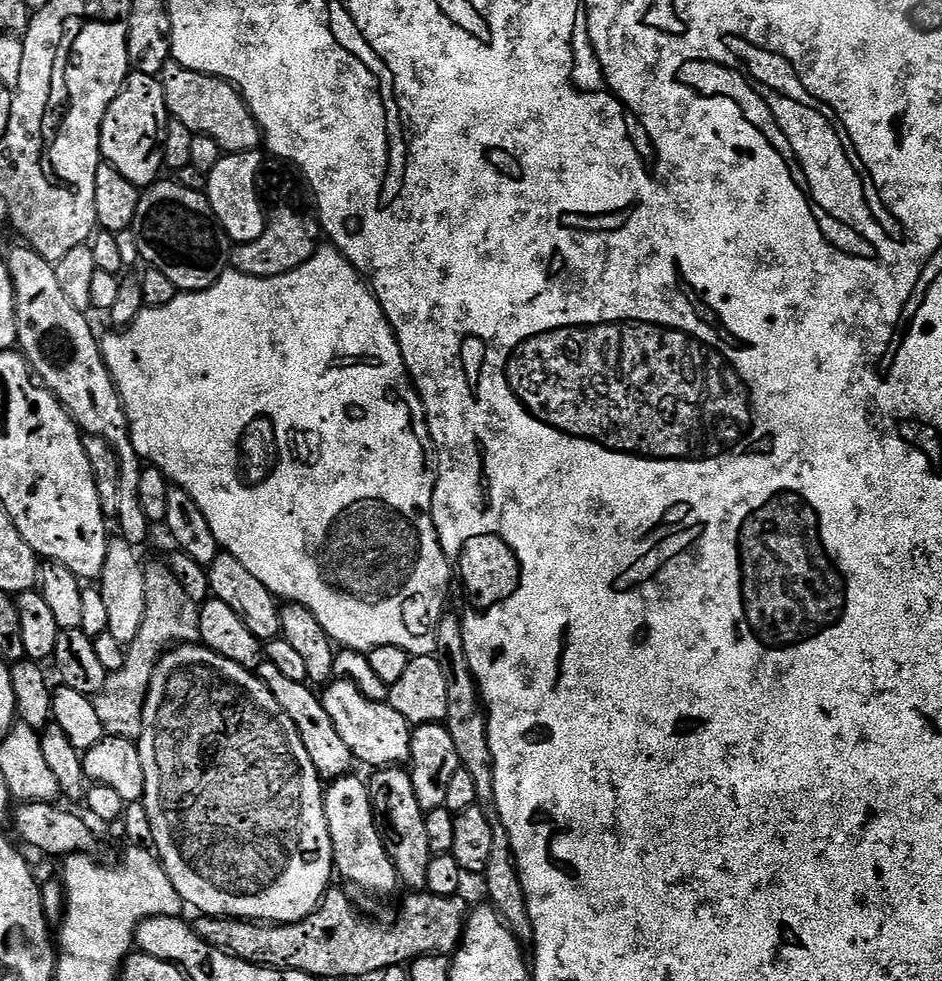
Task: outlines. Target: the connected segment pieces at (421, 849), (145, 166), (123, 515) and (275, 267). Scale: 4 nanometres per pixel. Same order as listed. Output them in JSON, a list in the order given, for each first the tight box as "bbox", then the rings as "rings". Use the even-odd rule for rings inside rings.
[{"bbox":[367,766,433,890],"rings":[[[393,766],[371,773],[372,780],[367,781],[368,797],[372,803],[372,813],[376,819],[376,828],[384,843],[388,857],[396,868],[396,879],[408,890],[426,889],[426,873],[430,871],[433,855],[430,842],[426,842],[426,815],[414,794],[414,782],[411,771],[400,766]]]},{"bbox":[101,72,169,190],"rings":[[[132,72],[118,98],[110,102],[106,118],[102,118],[101,157],[110,166],[114,166],[114,170],[118,170],[122,178],[134,182],[137,188],[143,190],[152,187],[162,176],[164,143],[169,119],[166,98],[159,79],[141,72]]]},{"bbox":[6,246,150,546],"rings":[[[19,246],[20,248],[12,248],[6,252],[7,264],[9,268],[9,276],[13,280],[14,298],[16,299],[16,318],[17,318],[17,345],[19,351],[22,353],[25,360],[28,361],[29,368],[32,369],[33,373],[38,377],[39,383],[43,387],[47,388],[49,392],[52,392],[60,400],[60,405],[68,410],[71,414],[73,422],[76,423],[77,428],[80,429],[81,433],[89,436],[97,436],[102,438],[106,442],[110,442],[110,446],[114,450],[114,454],[118,458],[120,463],[120,489],[118,490],[118,514],[114,518],[115,523],[120,523],[119,535],[126,542],[130,542],[133,546],[141,546],[148,540],[148,531],[150,531],[150,525],[146,514],[142,511],[142,502],[138,502],[138,478],[142,471],[142,461],[140,455],[134,450],[134,442],[132,441],[132,435],[128,429],[128,415],[124,409],[124,404],[120,400],[120,391],[116,388],[116,383],[112,381],[112,375],[110,370],[106,366],[104,361],[104,353],[100,350],[100,340],[98,336],[92,333],[92,328],[88,325],[88,316],[85,313],[79,312],[74,305],[66,299],[66,294],[62,291],[60,284],[58,283],[58,274],[56,273],[55,267],[46,258],[42,258],[32,248],[27,246]]]},{"bbox":[230,207,321,278],"rings":[[[278,207],[274,214],[267,216],[267,224],[262,234],[252,242],[237,244],[230,252],[230,268],[247,276],[274,278],[285,276],[290,270],[302,266],[321,248],[316,243],[316,225],[307,213],[295,213]]]}]

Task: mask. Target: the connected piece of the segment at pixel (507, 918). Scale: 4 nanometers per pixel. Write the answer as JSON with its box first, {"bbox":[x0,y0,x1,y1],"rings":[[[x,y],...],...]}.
{"bbox":[436,614,532,942],"rings":[[[445,614],[440,618],[436,627],[436,661],[442,666],[442,674],[446,677],[446,727],[450,738],[454,738],[454,750],[458,750],[460,767],[465,768],[474,778],[476,799],[479,807],[488,810],[486,818],[494,830],[494,854],[488,863],[488,869],[482,873],[482,880],[488,887],[488,896],[491,907],[500,913],[504,923],[511,928],[516,939],[528,942],[532,939],[532,923],[528,917],[526,898],[522,890],[520,872],[516,869],[516,858],[508,843],[508,834],[504,830],[502,818],[495,812],[496,799],[494,798],[494,770],[492,769],[492,751],[488,737],[488,718],[480,698],[480,688],[476,684],[474,674],[468,669],[466,646],[464,645],[464,626],[459,615]]]}

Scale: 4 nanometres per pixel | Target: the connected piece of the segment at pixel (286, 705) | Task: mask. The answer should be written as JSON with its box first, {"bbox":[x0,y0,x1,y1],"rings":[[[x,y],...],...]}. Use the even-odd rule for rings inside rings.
{"bbox":[258,662,354,782],"rings":[[[264,662],[258,669],[258,675],[268,685],[270,694],[278,698],[278,706],[286,714],[290,714],[290,722],[298,730],[302,738],[302,746],[306,746],[306,754],[310,754],[310,762],[314,762],[314,770],[320,776],[321,781],[331,782],[339,776],[349,775],[353,771],[354,757],[350,746],[342,742],[342,734],[334,730],[334,722],[330,722],[330,714],[326,714],[323,699],[311,692],[313,689],[308,684],[290,682],[290,678],[284,677],[274,665]]]}

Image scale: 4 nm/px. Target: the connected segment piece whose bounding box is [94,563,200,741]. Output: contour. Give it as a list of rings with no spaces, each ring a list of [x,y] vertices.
[[[167,563],[148,564],[146,578],[146,614],[136,640],[127,645],[122,670],[111,673],[102,690],[94,698],[98,719],[105,733],[135,741],[140,734],[146,694],[160,657],[173,646],[194,644],[200,640],[200,604],[190,598],[175,572]]]

